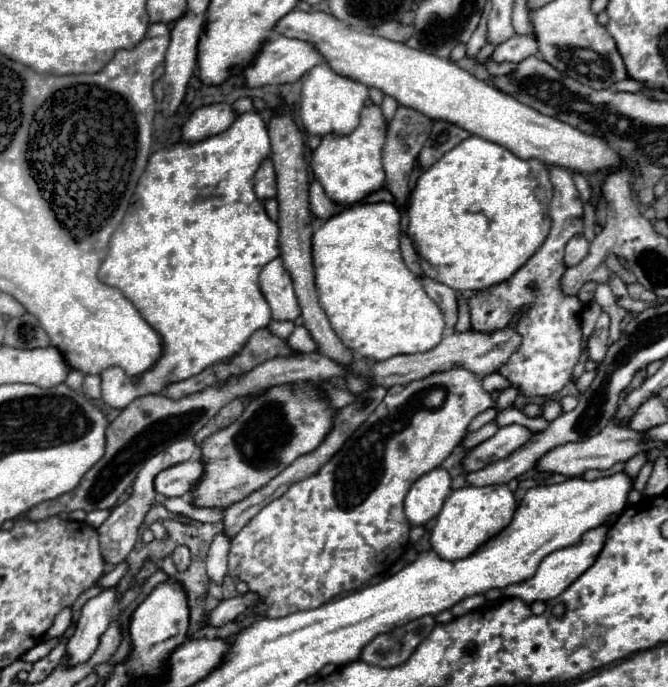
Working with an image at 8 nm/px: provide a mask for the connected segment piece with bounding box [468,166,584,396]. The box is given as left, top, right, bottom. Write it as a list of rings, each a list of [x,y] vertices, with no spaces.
[[[550,168],[550,182],[554,184],[554,198],[548,206],[552,230],[536,254],[506,282],[496,284],[488,290],[474,292],[468,298],[472,330],[492,334],[506,326],[512,326],[520,336],[520,348],[510,360],[498,370],[514,388],[524,396],[554,396],[558,394],[572,376],[572,368],[580,360],[582,346],[582,324],[580,314],[584,304],[578,296],[562,292],[560,278],[566,272],[564,248],[570,238],[582,234],[582,202],[572,182],[572,174],[564,168]]]

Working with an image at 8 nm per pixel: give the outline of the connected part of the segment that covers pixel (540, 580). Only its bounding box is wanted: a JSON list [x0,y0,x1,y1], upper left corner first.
[502,526,608,604]

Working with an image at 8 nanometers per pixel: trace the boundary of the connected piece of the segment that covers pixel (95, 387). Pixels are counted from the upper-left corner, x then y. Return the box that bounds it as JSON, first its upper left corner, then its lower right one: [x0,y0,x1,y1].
[82,374,100,398]

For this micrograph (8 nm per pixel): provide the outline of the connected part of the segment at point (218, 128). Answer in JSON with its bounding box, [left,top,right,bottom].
[180,104,236,144]

